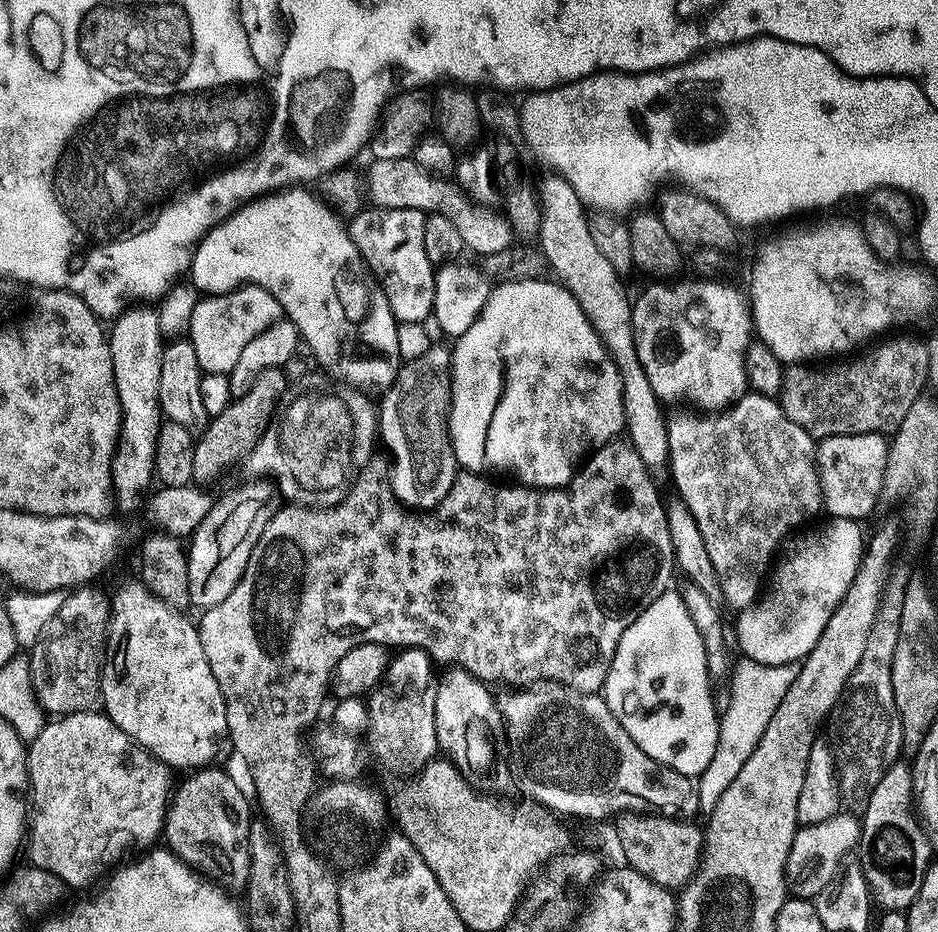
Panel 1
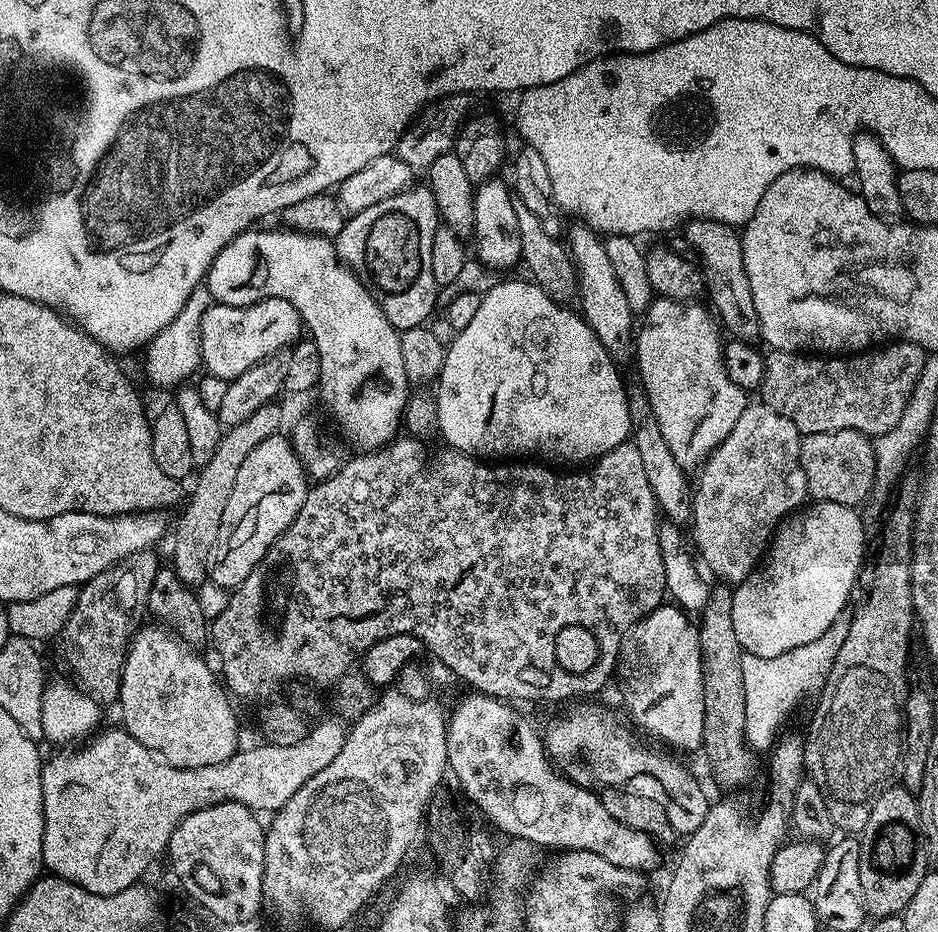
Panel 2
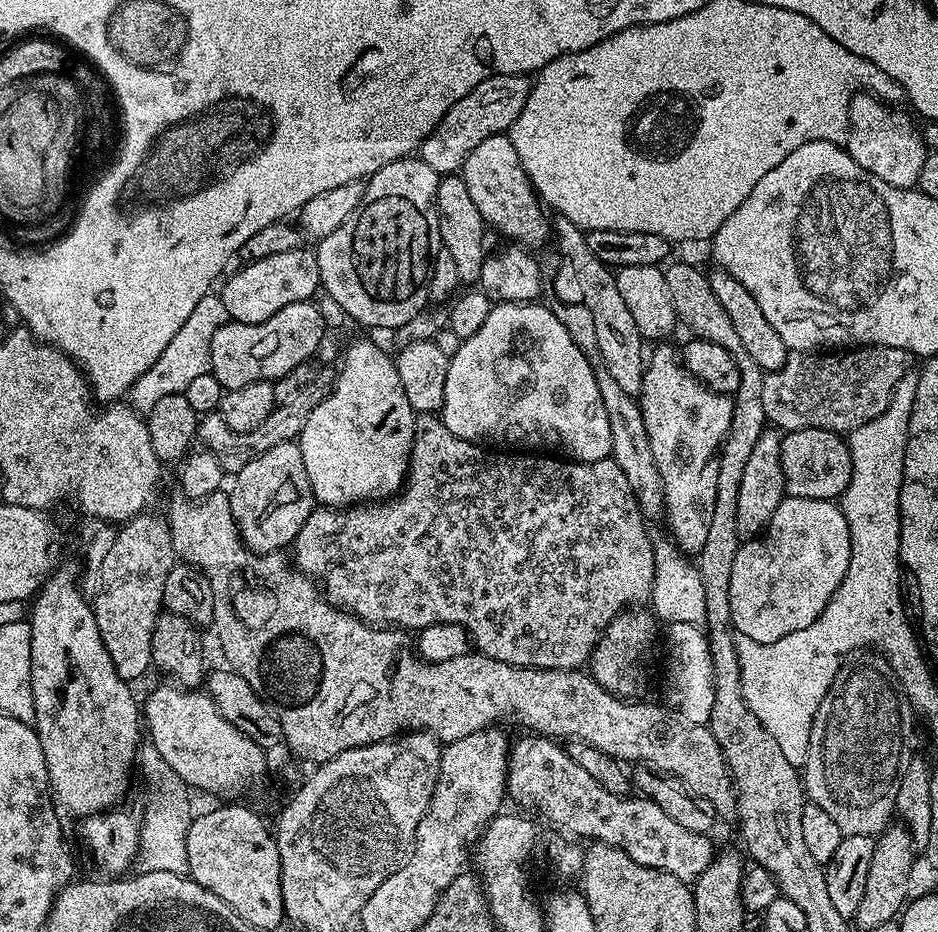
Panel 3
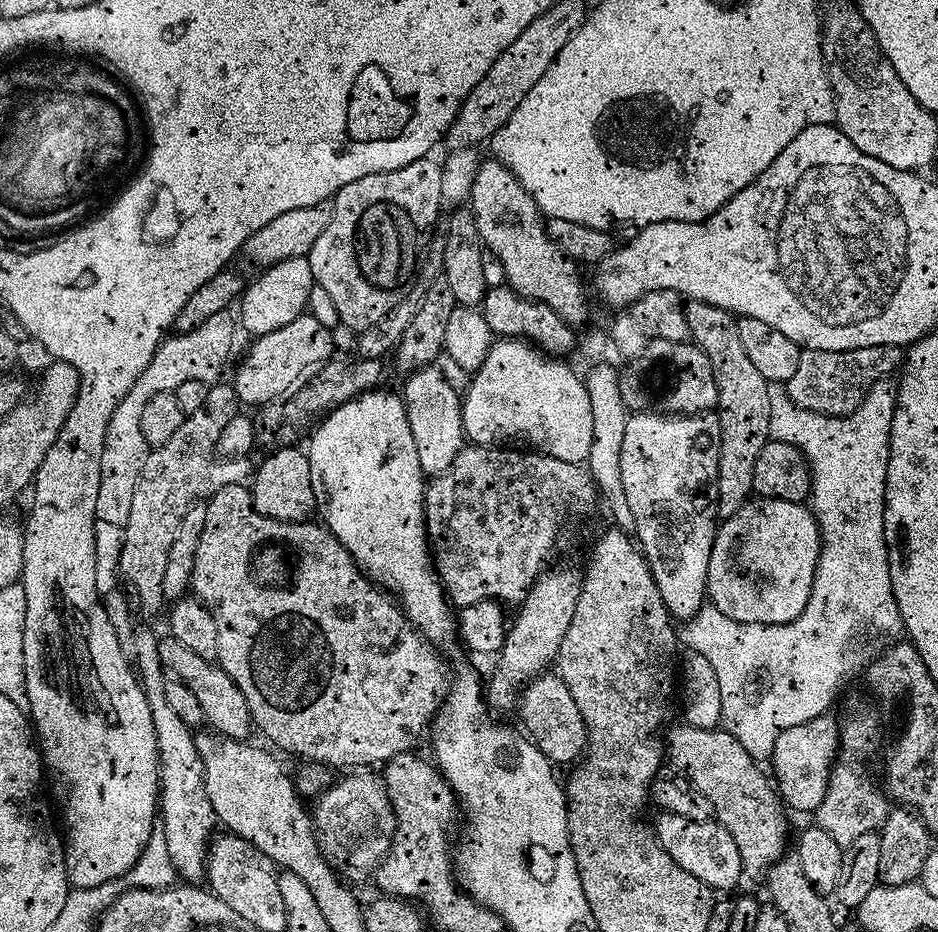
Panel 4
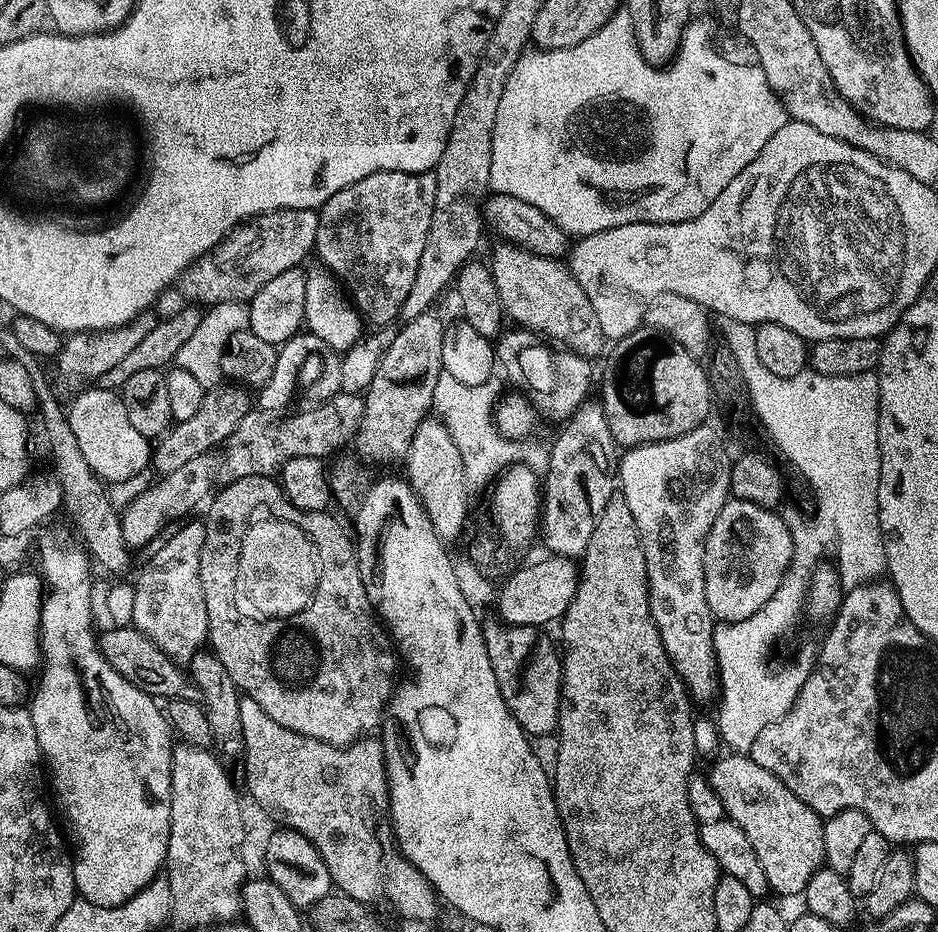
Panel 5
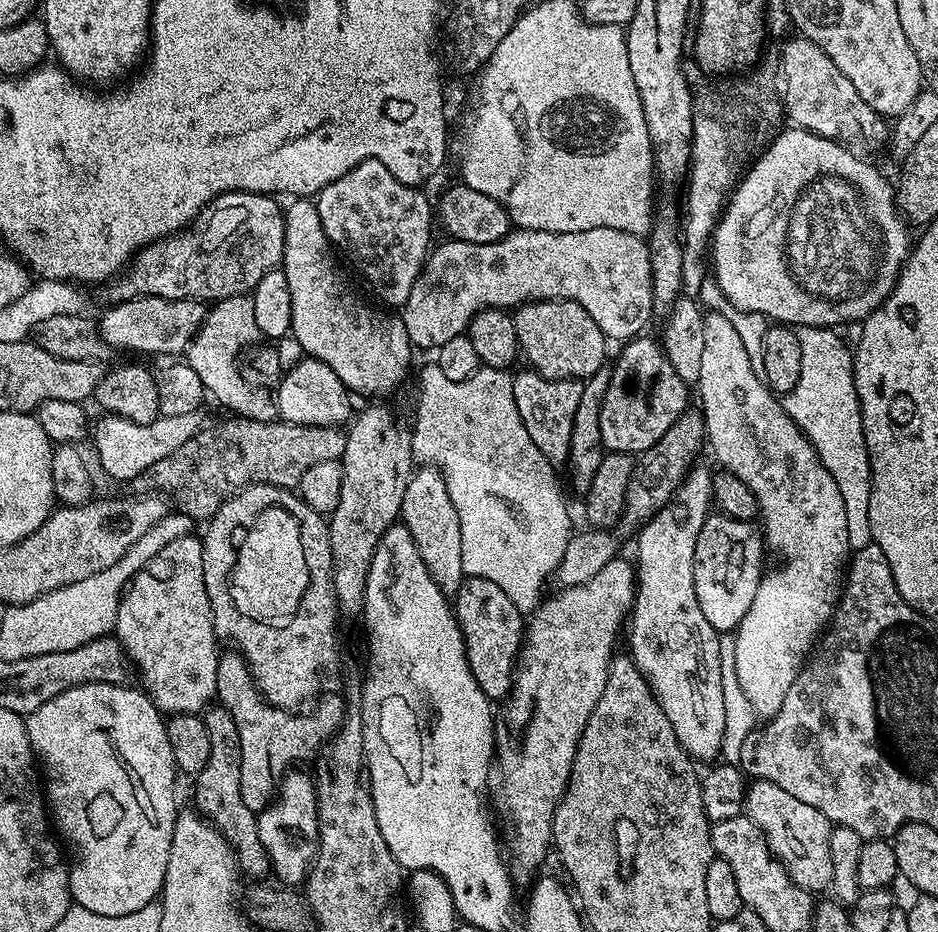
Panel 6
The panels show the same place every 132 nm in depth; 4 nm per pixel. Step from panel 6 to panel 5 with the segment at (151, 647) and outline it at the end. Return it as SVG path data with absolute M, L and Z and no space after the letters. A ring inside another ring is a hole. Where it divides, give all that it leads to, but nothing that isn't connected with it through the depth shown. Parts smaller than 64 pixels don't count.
M203 519L191 520L181 523L177 527L181 528L172 537L169 535L165 539L162 550L147 557L148 565L141 570L140 577L134 580L131 623L173 658L187 657L208 639L206 604L200 581L200 551L206 530Z

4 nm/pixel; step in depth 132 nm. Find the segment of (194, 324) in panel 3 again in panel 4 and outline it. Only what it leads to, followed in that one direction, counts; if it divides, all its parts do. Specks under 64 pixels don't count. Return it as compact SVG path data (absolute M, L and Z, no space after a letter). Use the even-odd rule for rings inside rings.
M231 311L219 312L202 326L189 332L171 335L160 341L156 347L150 366L142 370L134 386L118 402L114 414L106 430L106 442L102 450L102 478L98 486L98 506L96 519L101 525L109 524L116 530L123 529L126 518L130 518L130 505L134 503L134 486L138 486L138 478L142 474L142 466L146 466L146 458L150 445L144 441L140 432L142 410L154 394L175 392L182 382L202 382L212 386L224 372L224 363L232 352L232 339L238 333L238 324Z

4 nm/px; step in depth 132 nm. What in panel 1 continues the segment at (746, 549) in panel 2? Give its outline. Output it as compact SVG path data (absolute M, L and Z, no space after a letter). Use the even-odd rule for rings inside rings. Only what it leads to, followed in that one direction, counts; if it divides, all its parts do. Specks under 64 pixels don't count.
M745 394L739 400L729 403L723 410L716 410L711 414L702 415L706 416L699 416L696 412L676 412L673 416L671 413L667 417L670 480L676 483L676 492L684 499L683 507L693 516L698 530L701 531L702 540L705 542L706 551L710 556L710 562L713 563L714 570L717 572L718 582L721 583L724 604L727 607L736 608L735 610L743 610L751 606L761 595L762 589L766 584L766 577L769 575L770 569L774 564L774 557L777 555L776 547L784 539L787 541L797 530L803 529L805 527L803 524L807 520L814 519L818 514L821 515L824 507L824 494L820 485L818 466L816 465L817 441L806 430L802 430L802 426L798 426L798 422L790 422L790 418L786 418L784 409L770 396Z

